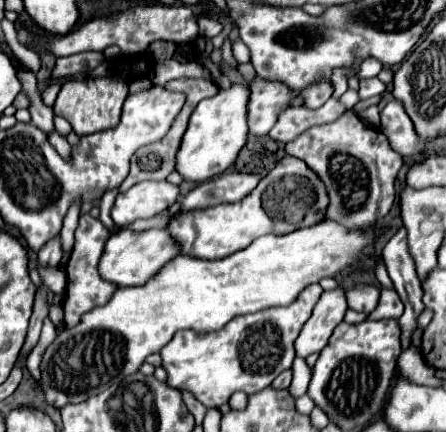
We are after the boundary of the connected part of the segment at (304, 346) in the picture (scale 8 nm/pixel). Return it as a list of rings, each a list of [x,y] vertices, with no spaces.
[[[341,285],[337,289],[323,291],[321,299],[313,309],[313,315],[309,317],[309,321],[305,323],[303,331],[295,341],[297,355],[309,357],[311,353],[321,351],[327,345],[333,329],[343,321],[345,311],[347,311],[347,297]]]

